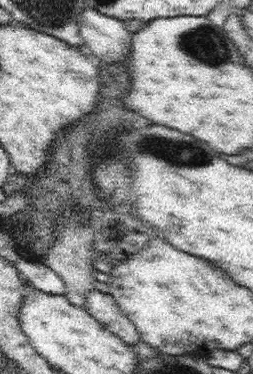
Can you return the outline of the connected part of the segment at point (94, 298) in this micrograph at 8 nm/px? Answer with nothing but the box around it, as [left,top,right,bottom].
[84,289,142,346]

